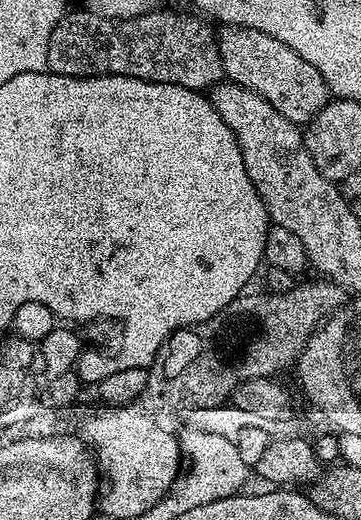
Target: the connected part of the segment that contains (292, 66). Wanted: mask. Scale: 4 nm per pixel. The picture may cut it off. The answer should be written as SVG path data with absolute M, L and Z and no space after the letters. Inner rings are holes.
M223 25L217 35L223 75L238 86L264 96L264 100L268 100L280 116L305 124L326 106L331 93L324 76L320 76L320 72L316 72L304 56L292 52L288 44L276 40L276 36L268 36L268 32L260 32L256 28L227 25Z

